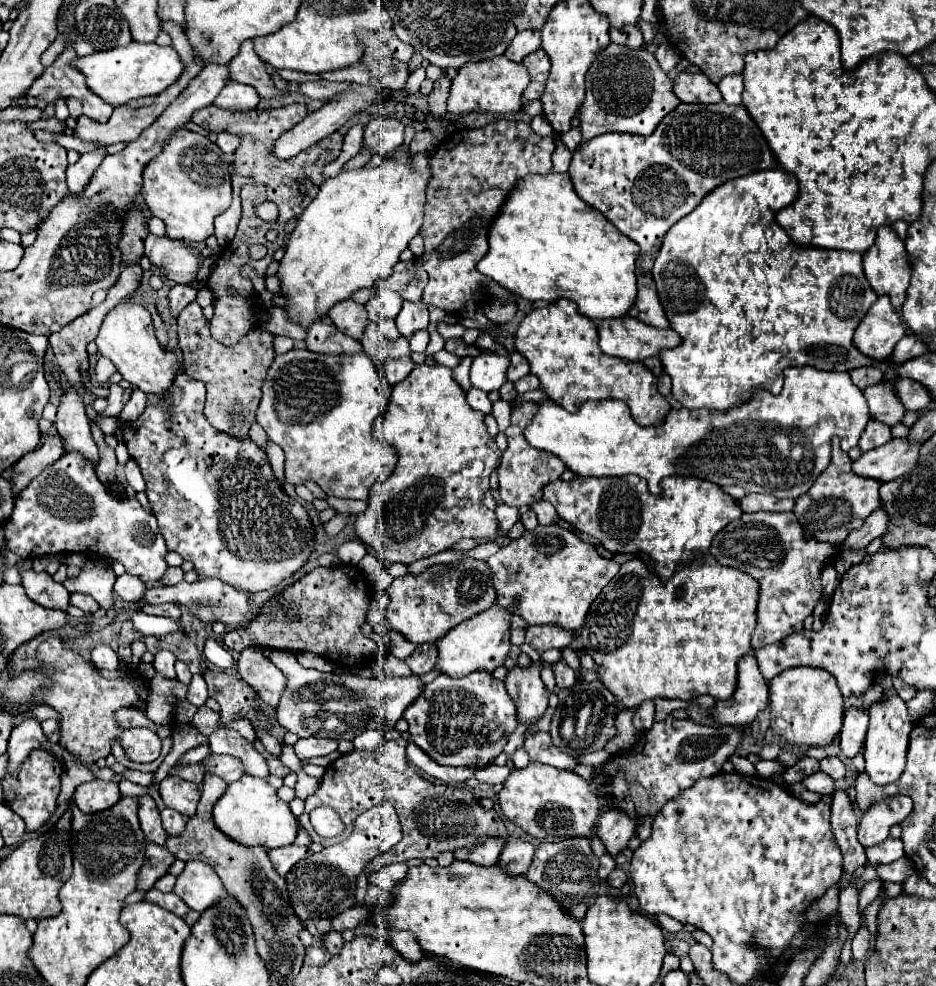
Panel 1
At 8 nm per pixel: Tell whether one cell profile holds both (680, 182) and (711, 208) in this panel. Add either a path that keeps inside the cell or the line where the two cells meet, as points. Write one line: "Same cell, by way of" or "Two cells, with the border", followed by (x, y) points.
Two cells, with the border (672, 227), (684, 217), (688, 217), (690, 213), (693, 213), (693, 210), (696, 210), (714, 189), (725, 185), (725, 182), (730, 182), (737, 178)

